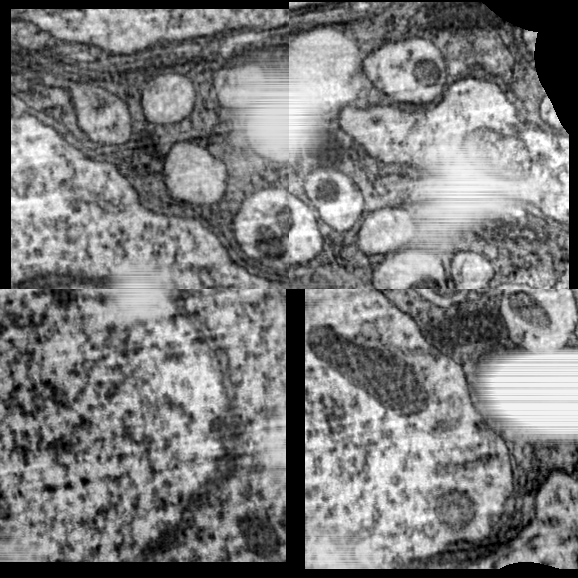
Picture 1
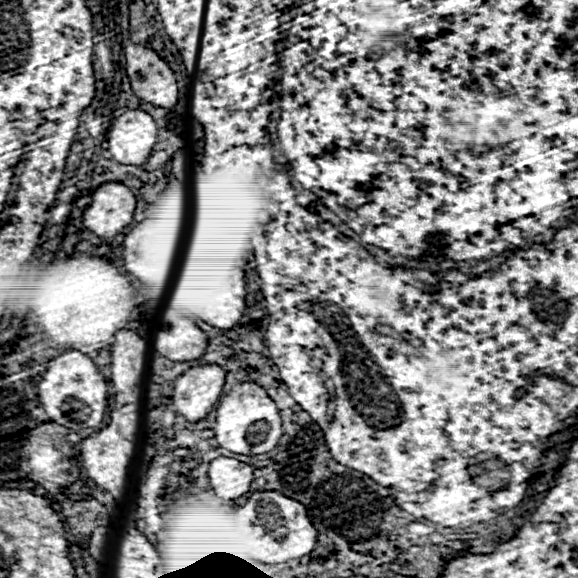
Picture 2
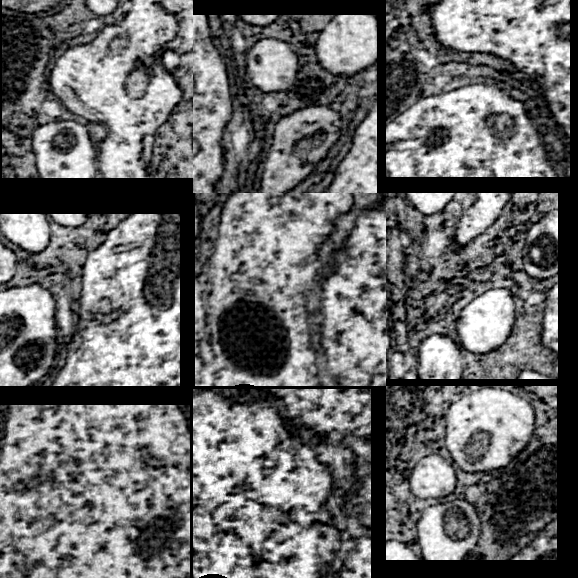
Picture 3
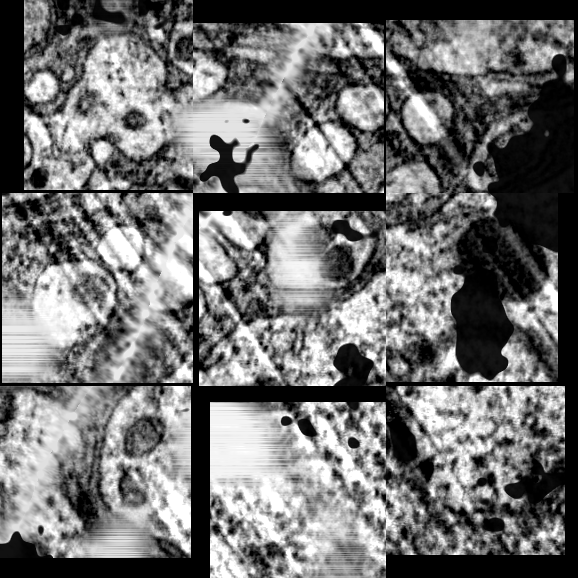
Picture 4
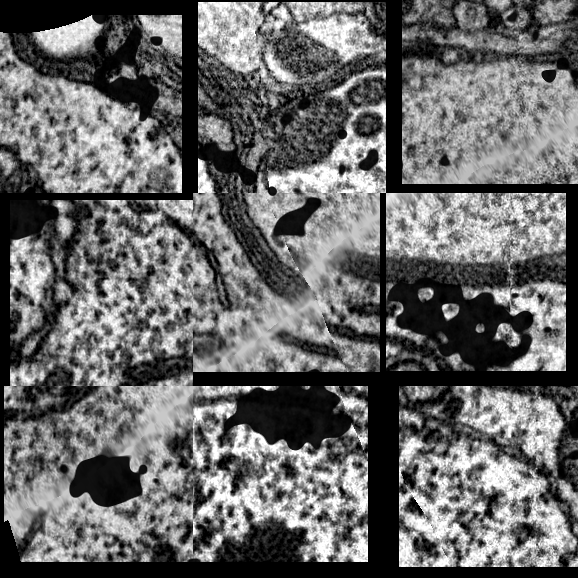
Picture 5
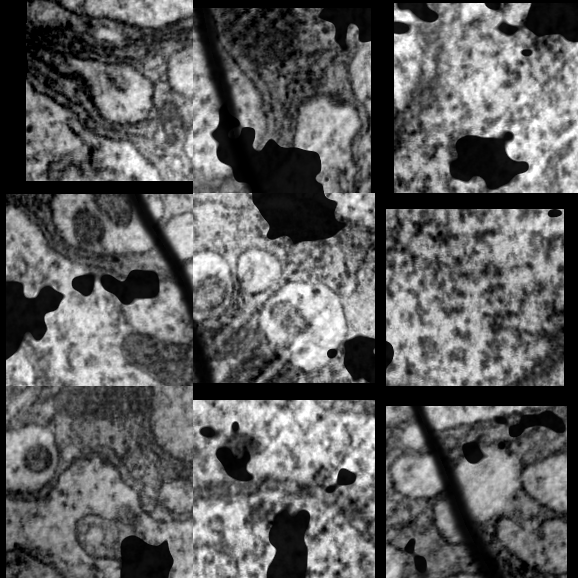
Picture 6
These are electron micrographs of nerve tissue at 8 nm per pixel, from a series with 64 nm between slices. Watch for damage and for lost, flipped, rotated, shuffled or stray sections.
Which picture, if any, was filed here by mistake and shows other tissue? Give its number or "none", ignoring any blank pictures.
5

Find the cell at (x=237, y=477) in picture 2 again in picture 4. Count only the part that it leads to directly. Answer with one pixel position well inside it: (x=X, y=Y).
(x=120, y=248)

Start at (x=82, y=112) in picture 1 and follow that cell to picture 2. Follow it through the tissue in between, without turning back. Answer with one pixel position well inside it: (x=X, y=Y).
(x=153, y=79)

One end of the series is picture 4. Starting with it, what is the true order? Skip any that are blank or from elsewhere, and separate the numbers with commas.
4, 3, 6, 1, 2

